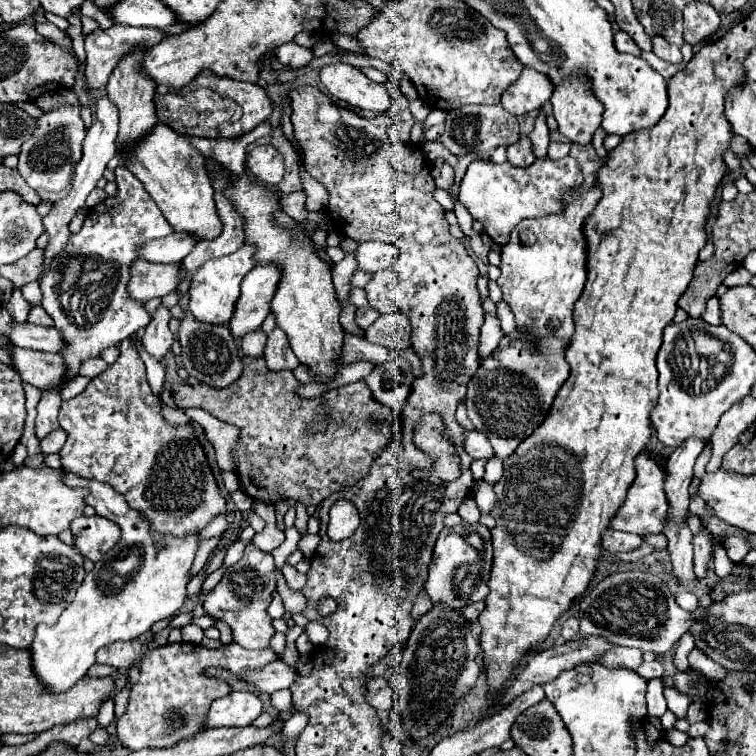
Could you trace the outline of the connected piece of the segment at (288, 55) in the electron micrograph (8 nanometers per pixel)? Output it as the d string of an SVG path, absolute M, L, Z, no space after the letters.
M291 41L277 49L277 59L287 67L305 67L313 59L313 53L311 53L311 49L305 49Z

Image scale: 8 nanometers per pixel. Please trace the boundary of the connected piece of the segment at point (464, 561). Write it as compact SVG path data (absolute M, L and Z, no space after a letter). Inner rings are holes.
M461 523L455 527L445 527L435 543L433 561L429 565L429 579L425 583L425 591L433 601L443 601L451 609L463 609L467 603L483 601L489 593L487 581L491 571L493 547L491 533L481 523ZM471 535L479 535L483 545L475 547L469 543Z

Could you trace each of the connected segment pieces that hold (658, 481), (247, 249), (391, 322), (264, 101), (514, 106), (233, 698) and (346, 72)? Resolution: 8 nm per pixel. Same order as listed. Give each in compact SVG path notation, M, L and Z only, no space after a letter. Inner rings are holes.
M643 451L635 459L635 469L637 469L637 477L627 491L627 501L623 503L623 507L617 511L615 519L611 521L611 529L629 531L629 533L637 533L637 535L661 533L661 529L665 527L667 515L669 515L667 495L663 491L665 461L659 463L659 459L651 459L651 455L647 455L647 451Z
M243 245L239 251L219 257L219 259L209 259L207 263L203 263L203 267L199 267L199 271L195 271L193 279L191 279L191 287L189 287L189 309L191 313L203 321L203 323L213 323L213 325L225 325L229 323L235 303L239 299L239 285L243 281L243 277L255 267L253 263L253 247L251 245Z
M395 311L389 315L381 315L371 327L365 329L365 339L383 345L391 351L403 351L411 345L411 323L409 317Z
M203 71L195 83L213 89L219 95L225 95L233 101L237 101L241 107L237 107L233 119L219 131L221 137L239 137L243 133L249 133L259 123L267 121L273 113L273 101L265 93L263 87L253 83L243 83L227 77L217 77L211 71Z
M523 69L517 83L507 87L507 91L501 95L501 105L511 115L519 117L529 111L541 109L543 103L547 103L553 95L553 85L545 75L539 75L533 69Z
M231 691L215 699L205 715L205 727L245 727L261 715L263 703L251 691Z
M347 63L325 65L319 71L319 77L331 97L347 101L353 107L385 113L391 105L385 85L373 83L371 79L367 79L367 75L361 73L361 69L353 65Z

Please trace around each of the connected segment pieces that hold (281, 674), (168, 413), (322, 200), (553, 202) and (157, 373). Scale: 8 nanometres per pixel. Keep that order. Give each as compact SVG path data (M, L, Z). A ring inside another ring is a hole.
M275 659L261 667L259 671L243 671L243 675L239 675L239 681L253 685L259 693L275 693L279 689L291 687L295 677L297 677L295 669L285 665L281 659Z
M159 401L159 407L161 407L163 417L165 417L171 425L193 425L193 423L195 423L195 421L193 421L191 417L187 417L181 409L169 407L165 401Z
M299 167L299 177L301 177L301 185L303 191L307 195L307 209L309 211L321 211L327 205L327 191L323 189L323 185L319 185L307 171L305 167Z
M563 157L557 161L551 159L537 159L529 167L513 167L509 163L497 165L493 161L477 159L469 165L461 187L459 199L469 209L473 219L483 223L485 233L497 243L505 245L511 231L523 219L535 219L543 215L557 215L563 213L565 201L563 197L569 195L583 183L579 163L573 157Z
M139 341L139 353L141 353L143 363L145 363L145 367L147 367L147 381L149 381L149 387L151 387L151 391L155 393L155 397L161 397L163 381L165 381L165 367L163 367L157 359L153 359L151 355L145 353L141 341Z

